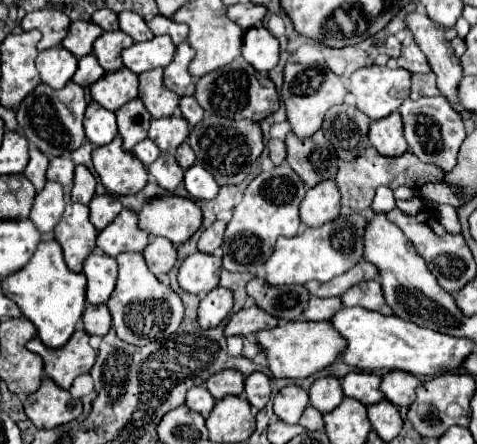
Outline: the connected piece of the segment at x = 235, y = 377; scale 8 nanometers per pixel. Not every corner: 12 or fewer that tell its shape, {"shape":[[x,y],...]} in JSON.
{"shape":[[221,371],[207,379],[209,393],[219,401],[243,393],[239,371]]}

